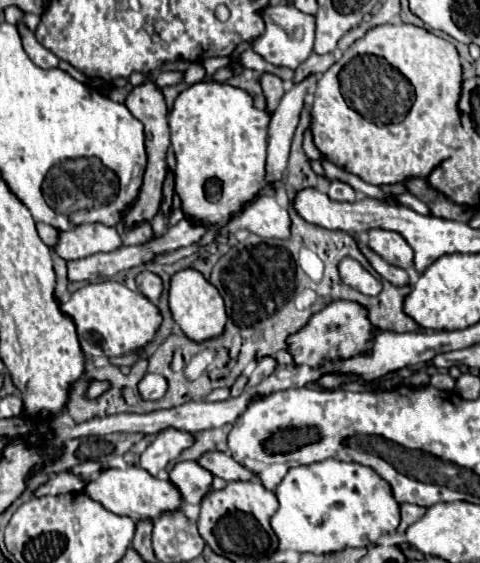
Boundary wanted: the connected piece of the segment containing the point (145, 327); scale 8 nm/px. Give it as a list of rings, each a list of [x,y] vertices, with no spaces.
[[[113,280],[87,284],[79,288],[77,292],[71,294],[71,300],[67,300],[61,306],[61,310],[75,320],[81,348],[85,354],[91,354],[91,356],[101,356],[101,350],[103,350],[105,356],[115,358],[131,350],[145,348],[155,338],[163,322],[159,308],[149,298]]]

